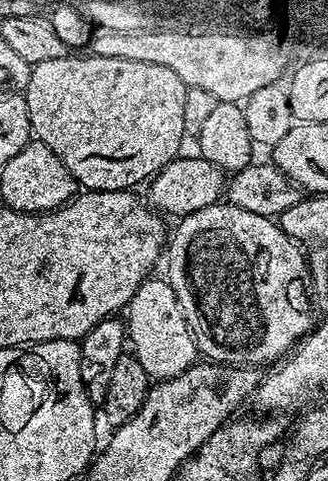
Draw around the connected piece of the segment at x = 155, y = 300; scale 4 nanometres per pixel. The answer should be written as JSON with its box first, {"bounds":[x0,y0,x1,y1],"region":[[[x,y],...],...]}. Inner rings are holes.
{"bounds":[124,277,200,381],"region":[[[147,277],[136,289],[124,308],[124,322],[132,353],[140,365],[144,365],[151,380],[161,381],[176,377],[194,366],[200,352],[184,321],[184,313],[180,313],[180,303],[176,301],[176,293],[172,293],[172,285],[165,278],[154,278]]]}

